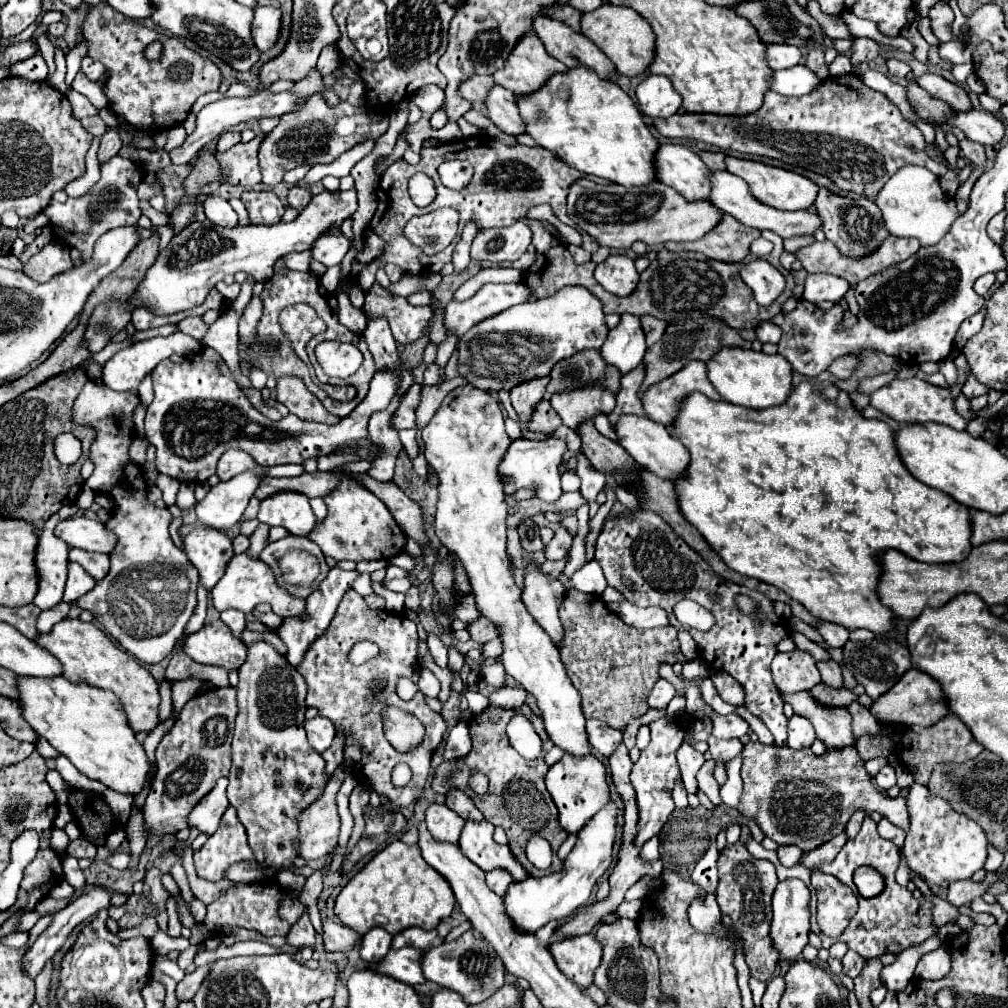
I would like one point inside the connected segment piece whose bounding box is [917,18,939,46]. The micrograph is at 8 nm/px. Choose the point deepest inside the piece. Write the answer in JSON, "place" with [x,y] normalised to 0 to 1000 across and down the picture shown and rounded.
{"place":[917,27]}

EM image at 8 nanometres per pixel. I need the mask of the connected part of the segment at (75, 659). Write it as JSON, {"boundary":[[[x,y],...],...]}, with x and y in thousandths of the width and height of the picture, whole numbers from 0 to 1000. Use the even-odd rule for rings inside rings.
{"boundary":[[[61,615],[53,627],[39,629],[37,639],[41,639],[45,645],[49,645],[61,659],[63,659],[63,671],[70,677],[88,677],[90,681],[110,685],[118,690],[128,718],[134,726],[150,726],[158,716],[158,683],[154,673],[124,645],[120,645],[102,625],[98,625],[92,617],[80,617],[74,615]]]}

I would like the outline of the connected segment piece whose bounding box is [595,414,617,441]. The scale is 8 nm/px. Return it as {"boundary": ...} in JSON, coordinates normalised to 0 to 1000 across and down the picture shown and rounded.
{"boundary":[[[594,411],[594,413],[592,413],[592,417],[590,417],[590,425],[592,425],[592,427],[598,431],[598,433],[608,438],[612,437],[610,427],[608,427],[608,425],[602,421],[602,413],[600,413],[600,411]]]}

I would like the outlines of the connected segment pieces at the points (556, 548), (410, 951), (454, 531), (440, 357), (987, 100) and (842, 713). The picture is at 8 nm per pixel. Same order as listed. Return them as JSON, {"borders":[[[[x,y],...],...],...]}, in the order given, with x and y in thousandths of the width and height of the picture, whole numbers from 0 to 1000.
{"borders":[[[[559,522],[551,524],[549,536],[541,542],[541,554],[543,556],[557,556],[563,550],[563,546],[566,544],[566,538],[568,538],[568,532]]],[[[398,940],[398,942],[388,942],[376,956],[374,964],[394,970],[406,978],[420,976],[422,968],[418,966],[418,950],[422,948],[420,942],[414,940]]],[[[461,381],[441,393],[428,419],[420,425],[420,452],[436,474],[432,532],[459,558],[473,603],[495,623],[495,633],[499,635],[497,659],[505,671],[531,690],[547,736],[566,750],[582,750],[588,748],[588,742],[582,734],[576,690],[561,669],[555,645],[525,611],[517,595],[517,585],[511,581],[509,567],[505,565],[501,546],[503,500],[499,478],[493,470],[493,462],[507,438],[499,421],[501,417],[493,397]]],[[[443,329],[443,335],[439,339],[434,341],[434,353],[432,353],[432,361],[436,363],[436,381],[441,377],[441,363],[449,351],[453,343],[453,333],[449,329]]],[[[973,93],[973,95],[971,95],[971,101],[973,101],[973,107],[975,107],[975,109],[981,109],[981,111],[985,111],[985,113],[989,113],[991,107],[995,105],[995,101],[991,101],[989,97],[985,97],[985,95],[981,95],[981,93]]],[[[801,685],[789,688],[775,688],[777,696],[785,698],[789,708],[805,714],[811,732],[820,740],[820,744],[834,744],[848,740],[848,730],[844,724],[844,708],[840,702],[820,702],[811,698]]]]}

